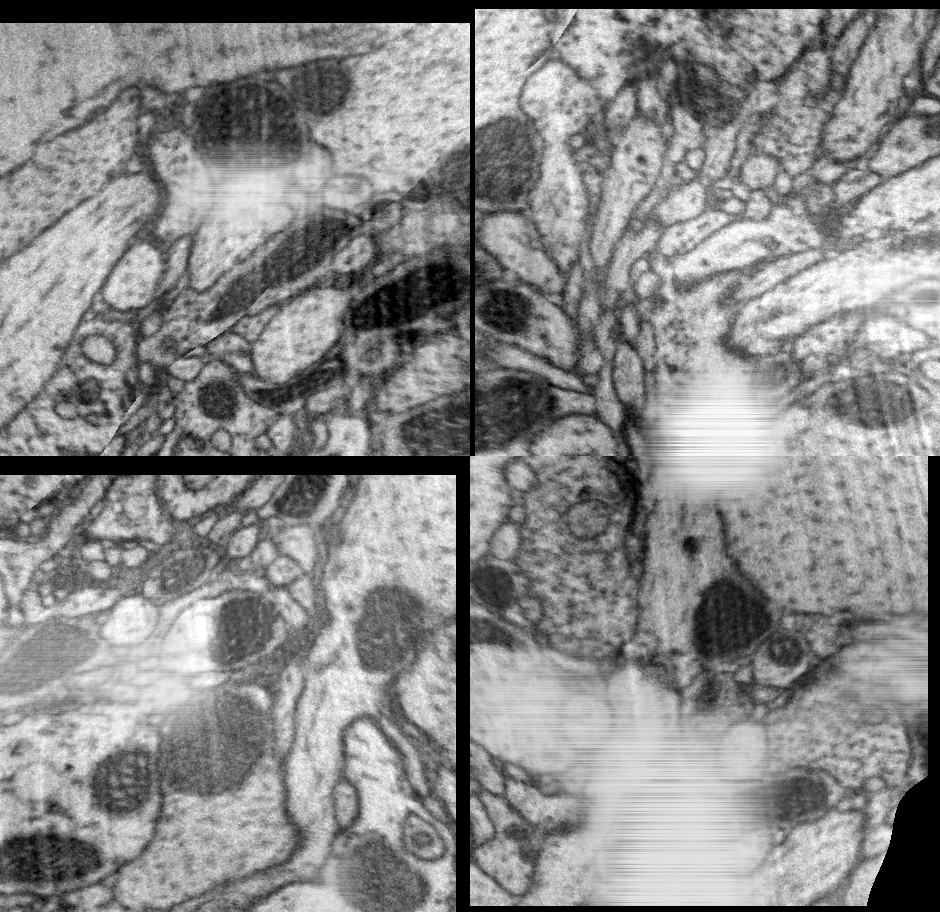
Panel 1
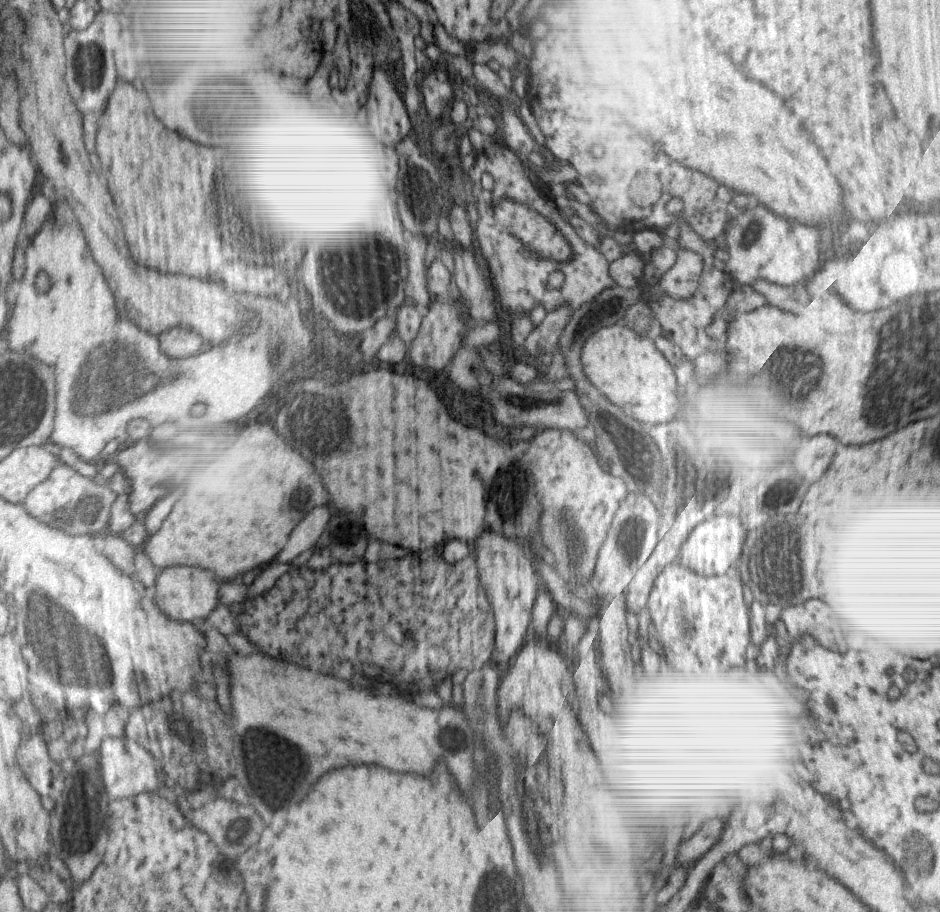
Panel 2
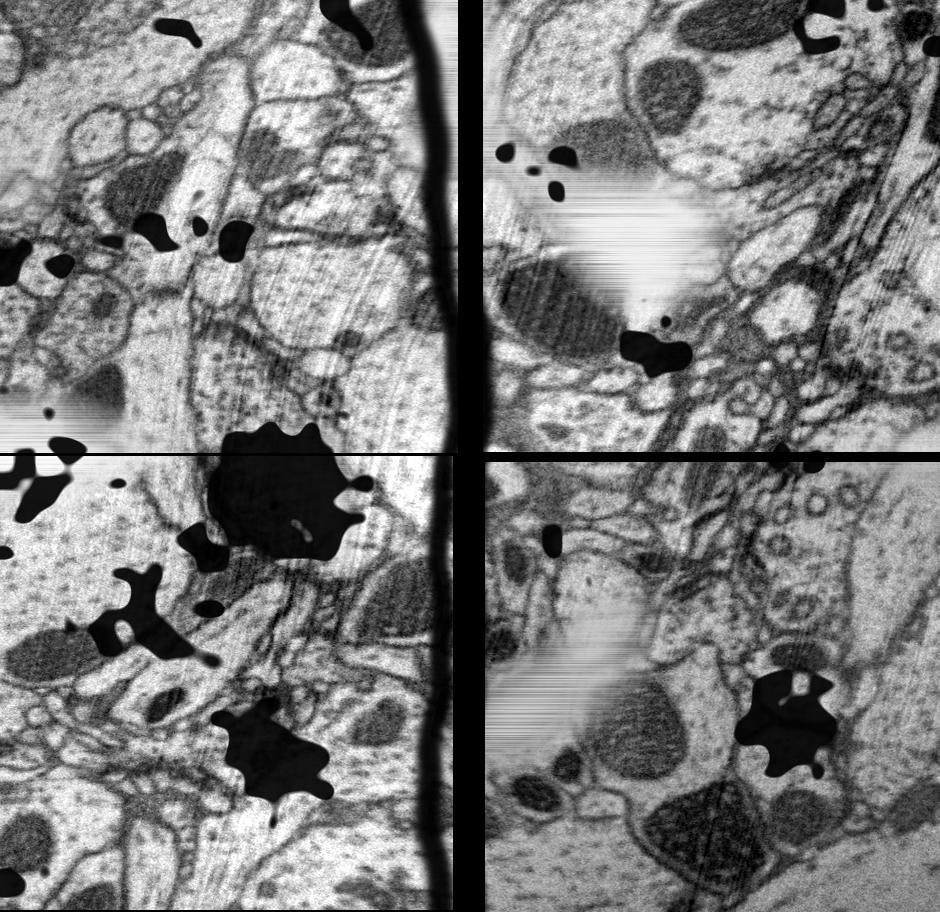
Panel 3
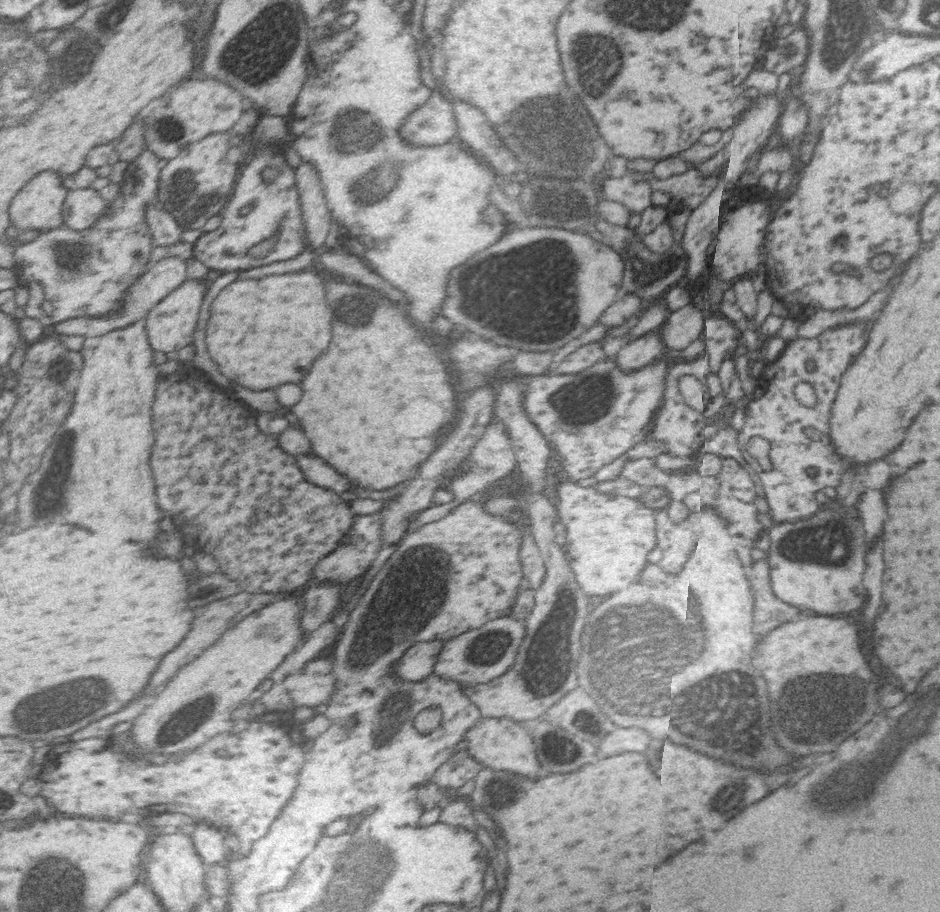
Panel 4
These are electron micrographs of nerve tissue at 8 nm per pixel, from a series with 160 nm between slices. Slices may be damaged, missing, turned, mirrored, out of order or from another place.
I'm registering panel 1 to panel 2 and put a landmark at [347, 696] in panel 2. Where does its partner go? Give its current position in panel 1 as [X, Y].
[650, 574]

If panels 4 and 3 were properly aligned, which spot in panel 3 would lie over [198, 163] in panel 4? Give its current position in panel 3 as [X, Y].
[287, 116]

